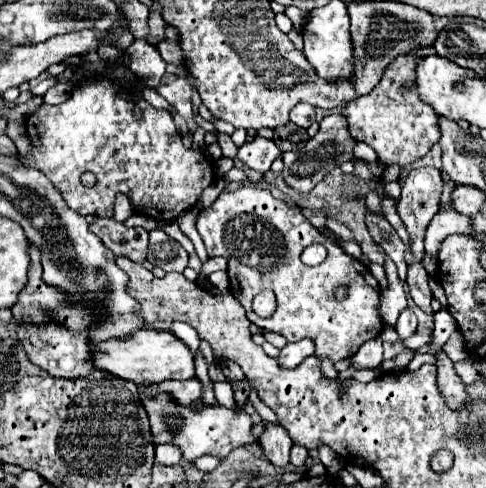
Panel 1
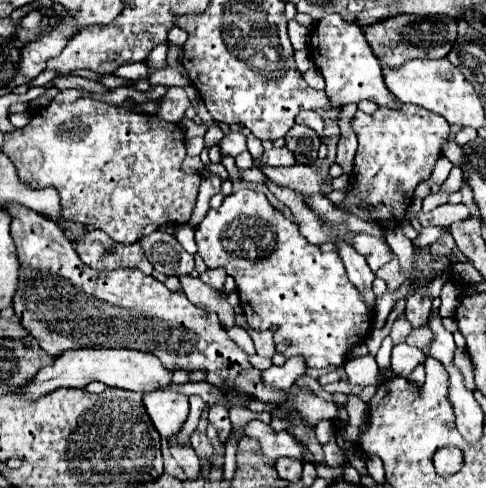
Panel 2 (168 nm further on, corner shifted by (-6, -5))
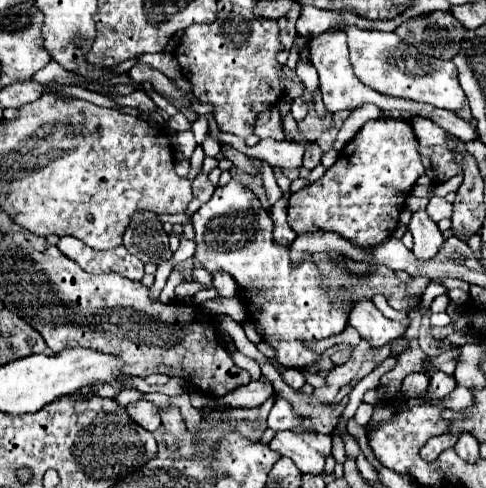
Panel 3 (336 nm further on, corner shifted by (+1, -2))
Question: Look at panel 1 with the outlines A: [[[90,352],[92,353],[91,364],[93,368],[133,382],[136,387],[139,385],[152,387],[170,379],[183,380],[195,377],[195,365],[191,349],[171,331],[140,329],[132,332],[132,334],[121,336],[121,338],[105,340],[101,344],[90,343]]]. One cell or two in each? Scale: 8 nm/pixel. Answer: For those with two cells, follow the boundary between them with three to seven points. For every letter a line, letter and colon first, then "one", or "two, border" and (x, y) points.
A: one

